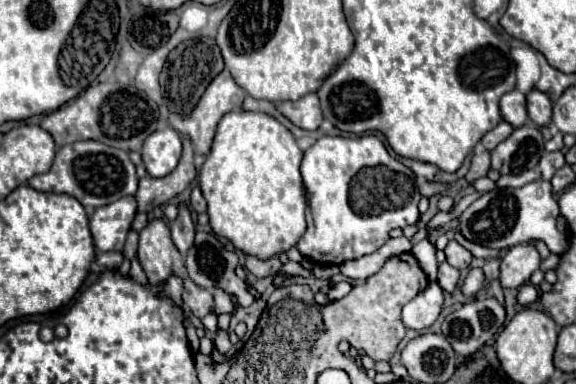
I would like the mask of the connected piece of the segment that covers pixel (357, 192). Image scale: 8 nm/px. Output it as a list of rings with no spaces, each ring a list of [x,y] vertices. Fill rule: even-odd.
[[[374,135],[364,137],[320,137],[310,149],[304,151],[300,173],[308,197],[308,214],[312,224],[298,242],[300,253],[320,265],[342,265],[350,259],[360,259],[364,255],[380,249],[390,237],[388,233],[396,227],[404,229],[418,221],[418,201],[420,193],[414,185],[414,173],[394,159],[384,143]]]

